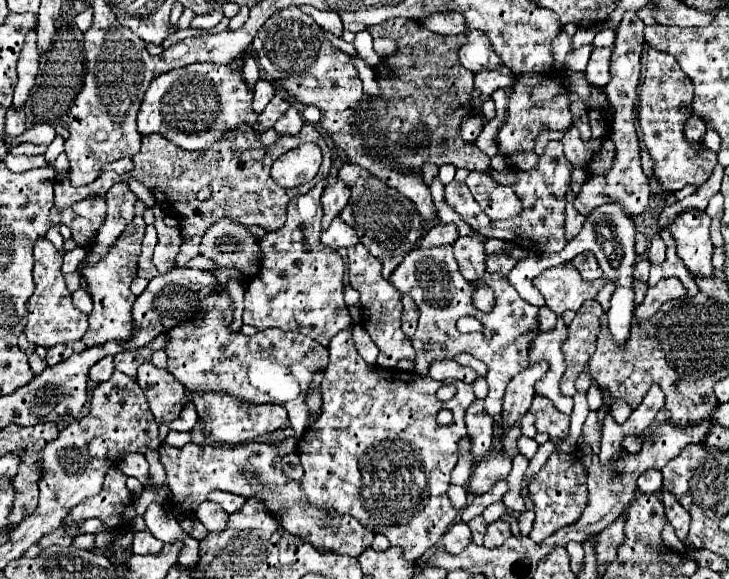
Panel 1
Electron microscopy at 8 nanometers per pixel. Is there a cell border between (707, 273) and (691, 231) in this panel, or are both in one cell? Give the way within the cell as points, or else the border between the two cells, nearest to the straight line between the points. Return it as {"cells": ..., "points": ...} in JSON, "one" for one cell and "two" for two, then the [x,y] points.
{"cells":"one","points":[[702,253]]}

